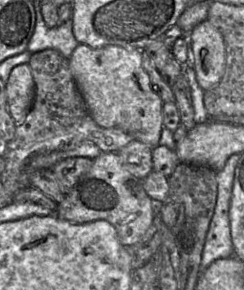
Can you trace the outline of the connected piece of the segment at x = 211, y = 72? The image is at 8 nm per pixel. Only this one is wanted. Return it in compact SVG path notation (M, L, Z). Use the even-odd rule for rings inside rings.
M208 20L189 33L192 66L199 86L209 90L217 85L225 71L226 49L221 33Z

